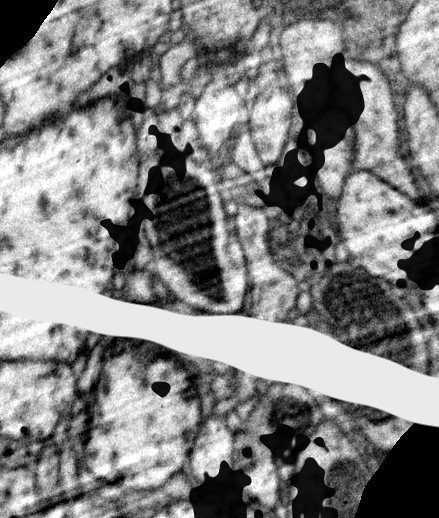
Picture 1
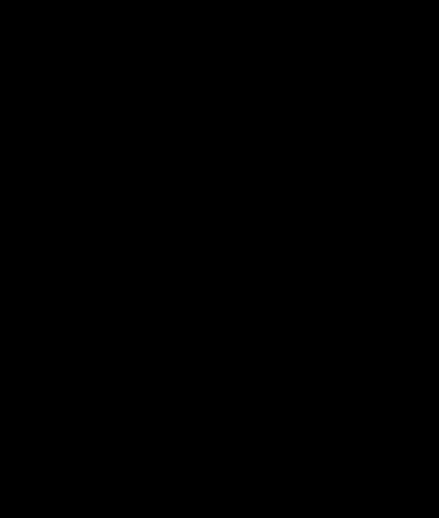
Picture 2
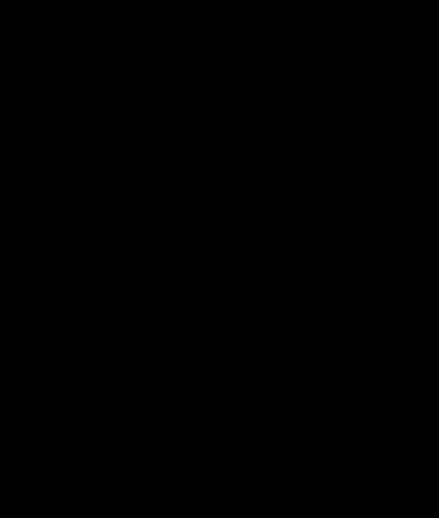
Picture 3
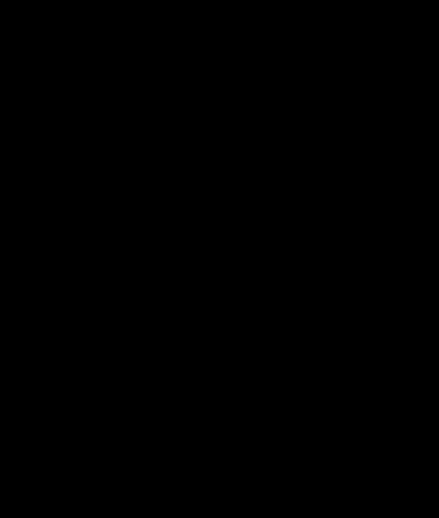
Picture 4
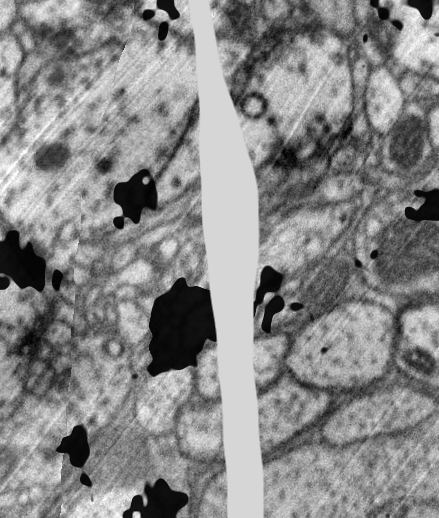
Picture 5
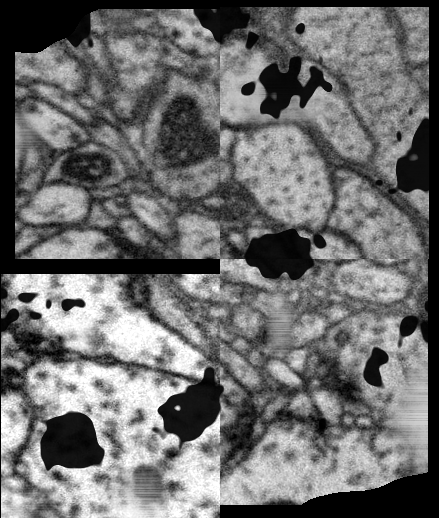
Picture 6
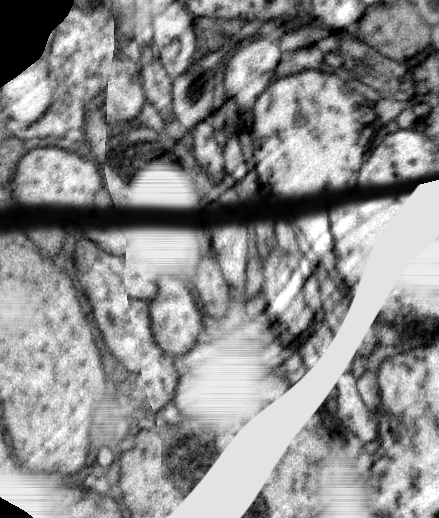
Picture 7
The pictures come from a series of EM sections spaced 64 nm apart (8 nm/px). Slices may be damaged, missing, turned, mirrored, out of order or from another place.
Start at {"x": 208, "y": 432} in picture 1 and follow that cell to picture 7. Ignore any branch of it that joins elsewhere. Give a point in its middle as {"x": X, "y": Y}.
{"x": 250, "y": 70}

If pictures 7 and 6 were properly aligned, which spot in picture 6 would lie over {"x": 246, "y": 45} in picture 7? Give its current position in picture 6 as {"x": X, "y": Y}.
{"x": 31, "y": 194}

